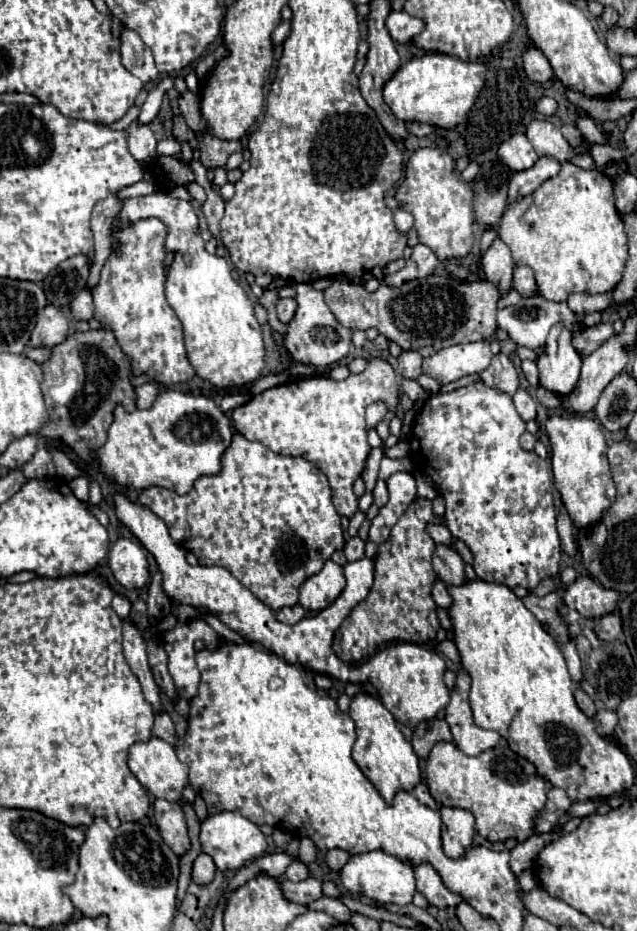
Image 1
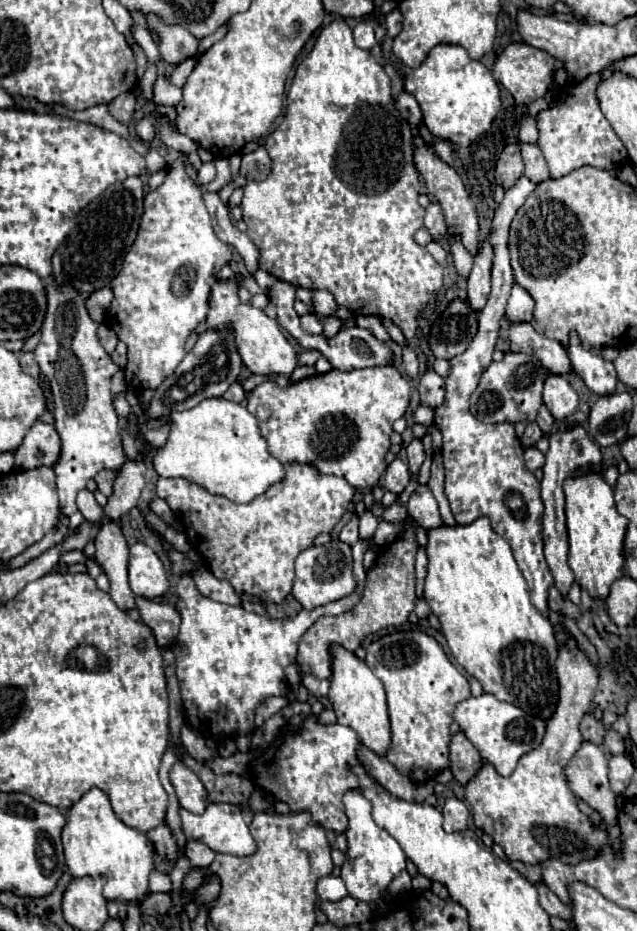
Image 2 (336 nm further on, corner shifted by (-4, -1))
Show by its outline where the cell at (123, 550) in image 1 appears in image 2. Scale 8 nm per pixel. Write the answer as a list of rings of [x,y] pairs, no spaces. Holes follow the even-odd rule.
[[[136,542],[134,546],[130,546],[128,578],[130,578],[132,592],[148,600],[162,596],[170,588],[162,560],[156,556],[154,550],[150,550],[142,542]]]

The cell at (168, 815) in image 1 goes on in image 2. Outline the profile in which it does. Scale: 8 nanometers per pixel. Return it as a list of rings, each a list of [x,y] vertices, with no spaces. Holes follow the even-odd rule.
[[[194,840],[194,842],[186,842],[186,856],[188,856],[188,860],[190,860],[192,866],[206,868],[206,866],[212,864],[216,852],[210,850],[206,844]]]

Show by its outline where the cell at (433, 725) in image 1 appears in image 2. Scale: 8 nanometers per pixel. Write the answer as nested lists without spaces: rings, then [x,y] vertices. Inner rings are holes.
[[[454,734],[450,742],[450,770],[460,784],[468,784],[468,780],[482,768],[484,760],[474,744],[462,734]]]

